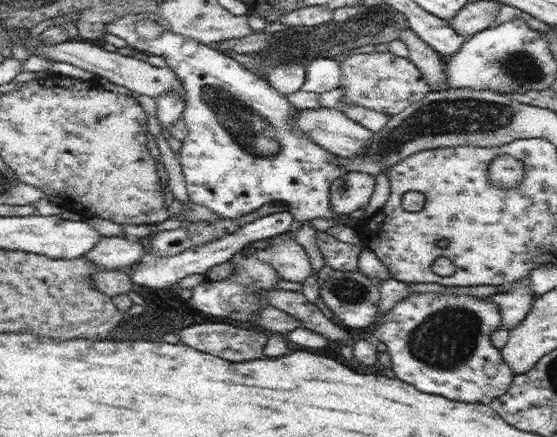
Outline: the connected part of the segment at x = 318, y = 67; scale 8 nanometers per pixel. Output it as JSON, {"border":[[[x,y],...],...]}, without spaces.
{"border":[[[316,58],[310,64],[306,64],[304,84],[300,92],[314,92],[324,94],[330,90],[340,88],[340,64],[332,58]]]}

